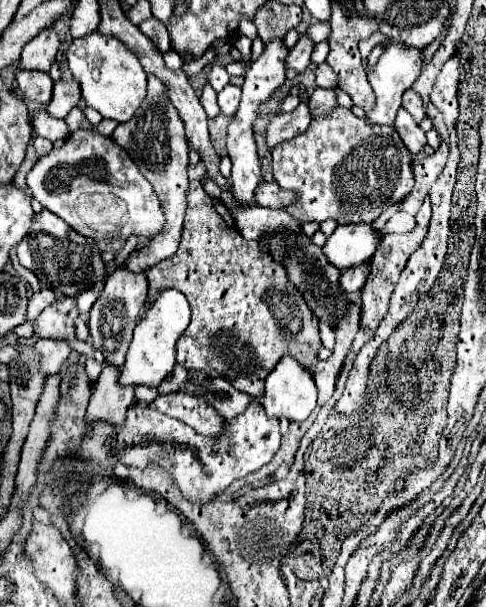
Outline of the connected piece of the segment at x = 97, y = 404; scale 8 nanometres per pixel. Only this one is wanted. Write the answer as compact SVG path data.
M103 364L103 372L95 382L91 402L87 406L89 420L107 420L111 424L123 424L127 408L135 402L135 388L121 388L117 384L117 376L121 376L119 368L109 368Z

